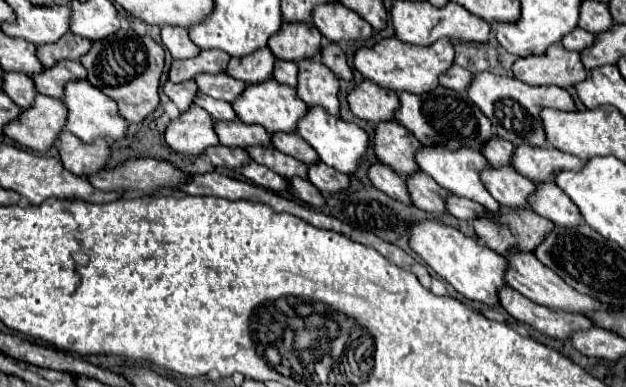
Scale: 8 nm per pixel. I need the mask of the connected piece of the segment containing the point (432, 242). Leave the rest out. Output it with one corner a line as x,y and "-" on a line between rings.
423,222
415,224
409,234
409,246
441,276
445,278
459,294
469,300
483,302
487,306
499,304
499,290
507,284
507,258
489,250
487,246
477,244
473,238
463,236
459,230
439,224
439,222

